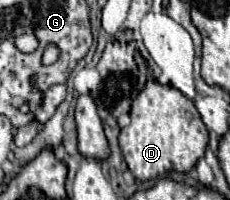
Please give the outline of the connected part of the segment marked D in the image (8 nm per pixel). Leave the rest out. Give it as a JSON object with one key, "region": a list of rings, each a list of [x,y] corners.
{"region":[[[147,81],[131,105],[131,123],[121,129],[119,145],[125,163],[137,181],[149,181],[167,171],[187,173],[203,157],[209,133],[193,101],[173,85]]]}

